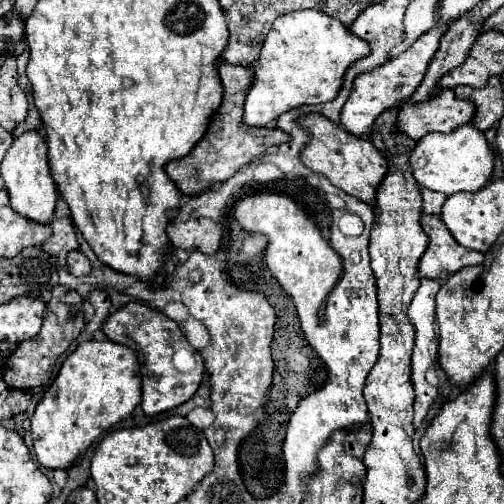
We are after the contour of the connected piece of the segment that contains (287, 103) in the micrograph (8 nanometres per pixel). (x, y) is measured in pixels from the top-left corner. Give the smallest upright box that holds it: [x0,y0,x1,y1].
[242,9,368,127]

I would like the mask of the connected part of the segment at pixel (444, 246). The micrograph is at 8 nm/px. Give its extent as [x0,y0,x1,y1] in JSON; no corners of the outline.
[418,215,484,281]

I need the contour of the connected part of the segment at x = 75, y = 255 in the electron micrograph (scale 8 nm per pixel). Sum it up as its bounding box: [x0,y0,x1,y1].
[68,251,92,277]

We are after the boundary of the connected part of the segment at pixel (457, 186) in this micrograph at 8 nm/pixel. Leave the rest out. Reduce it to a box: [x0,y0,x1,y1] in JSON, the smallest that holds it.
[410,125,494,195]

